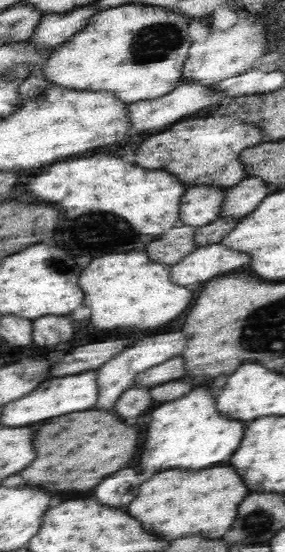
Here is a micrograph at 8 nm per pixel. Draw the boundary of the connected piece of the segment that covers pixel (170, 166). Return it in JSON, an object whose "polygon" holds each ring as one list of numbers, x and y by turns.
{"polygon":[[193,118,175,124,171,130,154,132,135,148,133,164,143,170,162,170,187,187,207,186,228,189,242,182,244,174,239,152,261,142,261,133,233,118]]}

